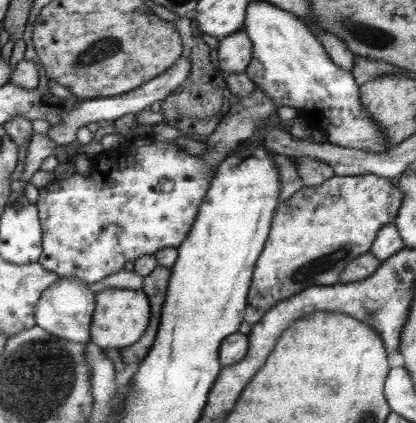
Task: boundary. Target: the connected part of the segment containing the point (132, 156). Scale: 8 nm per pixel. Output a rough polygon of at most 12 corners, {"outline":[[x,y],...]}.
{"outline":[[170,140],[38,190],[39,263],[91,284],[191,232],[216,174]]}

